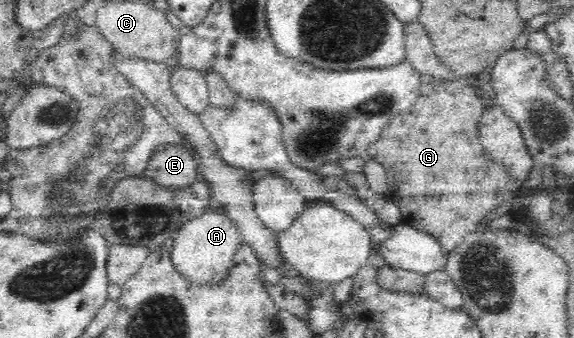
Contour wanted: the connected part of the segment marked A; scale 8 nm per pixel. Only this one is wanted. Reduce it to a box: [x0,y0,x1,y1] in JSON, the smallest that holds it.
[172,206,242,283]

